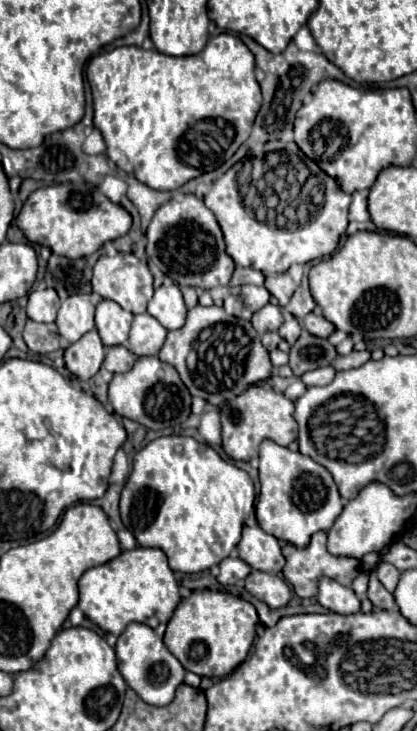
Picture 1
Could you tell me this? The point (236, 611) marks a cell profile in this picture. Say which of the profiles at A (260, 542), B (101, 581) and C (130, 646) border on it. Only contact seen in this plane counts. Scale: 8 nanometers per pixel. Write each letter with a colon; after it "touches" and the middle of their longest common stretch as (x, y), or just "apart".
A: apart
B: touches (170, 616)
C: touches (172, 654)

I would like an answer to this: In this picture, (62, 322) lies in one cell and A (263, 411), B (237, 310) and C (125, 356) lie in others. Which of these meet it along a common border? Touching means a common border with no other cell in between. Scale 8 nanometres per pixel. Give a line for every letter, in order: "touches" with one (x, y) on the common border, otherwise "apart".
A: apart
B: apart
C: apart

